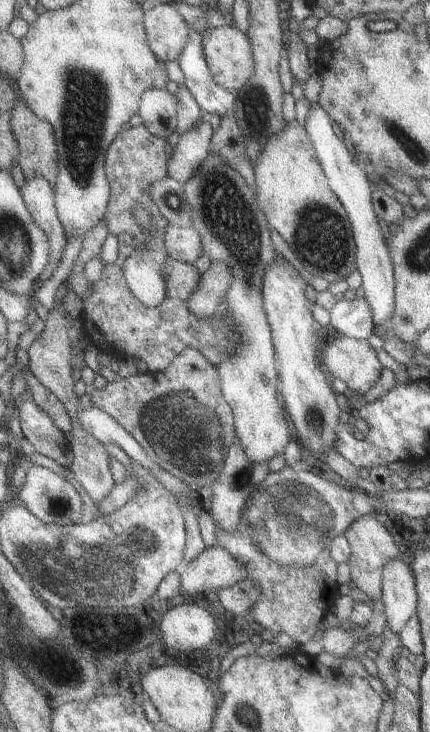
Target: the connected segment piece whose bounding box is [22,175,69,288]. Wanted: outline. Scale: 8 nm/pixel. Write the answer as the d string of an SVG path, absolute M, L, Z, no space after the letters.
M45 176L28 177L22 192L34 218L37 219L38 226L49 235L51 244L50 262L39 278L39 288L58 272L68 246L69 234L57 207L57 191Z

